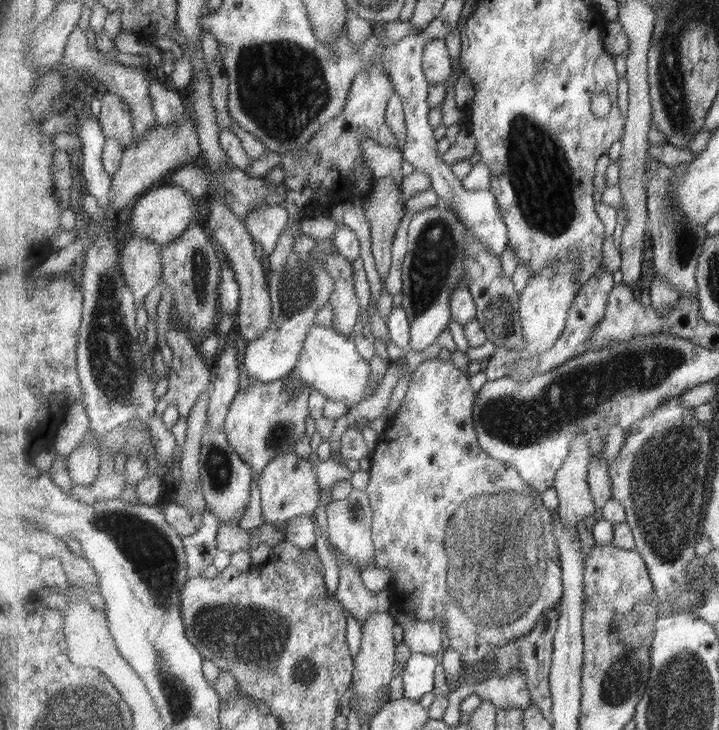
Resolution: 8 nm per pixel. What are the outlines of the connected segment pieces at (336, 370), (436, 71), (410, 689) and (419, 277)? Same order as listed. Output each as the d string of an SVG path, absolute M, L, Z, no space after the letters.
M320 322L311 328L297 368L298 375L309 387L319 389L333 401L344 402L351 409L375 393L379 382L370 381L370 372L369 361L363 358L353 338L339 334L333 327L326 327Z
M433 39L424 49L424 70L426 77L434 82L447 83L453 74L451 54L445 45L445 39Z
M412 654L404 666L404 698L419 701L425 694L433 693L435 670L439 666L435 655Z
M440 204L415 214L409 224L407 255L403 259L403 291L401 307L411 321L412 351L421 351L437 342L451 322L449 299L462 284L466 274L465 250L468 230L456 214Z

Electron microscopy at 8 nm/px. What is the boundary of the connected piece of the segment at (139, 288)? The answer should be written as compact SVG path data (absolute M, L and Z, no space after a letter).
M134 237L122 246L121 270L126 286L135 296L135 307L144 306L147 294L162 280L165 266L163 245L155 240Z

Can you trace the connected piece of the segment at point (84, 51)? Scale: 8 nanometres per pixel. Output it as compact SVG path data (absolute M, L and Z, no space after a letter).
M79 26L73 30L66 46L66 54L60 62L63 63L63 68L65 69L83 70L87 74L93 74L94 78L99 81L99 84L102 84L101 90L111 91L127 102L131 112L133 112L137 139L147 136L158 124L155 111L153 111L153 97L151 97L151 91L149 91L151 81L147 79L145 69L125 66L121 62L114 62L102 57L101 51L97 52L96 48L89 44L84 30L79 28Z

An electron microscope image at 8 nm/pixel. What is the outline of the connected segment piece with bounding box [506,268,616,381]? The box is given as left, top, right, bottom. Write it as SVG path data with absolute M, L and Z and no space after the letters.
M601 268L591 277L590 280L578 290L578 297L575 298L574 305L568 317L567 328L563 336L555 342L555 346L543 354L527 358L523 360L511 370L511 374L506 376L511 377L517 381L521 379L529 379L539 373L549 371L579 355L582 350L583 344L591 338L591 334L595 332L595 328L599 326L599 322L605 318L605 312L609 303L609 294L613 291L616 284L613 282L613 273L606 268Z

